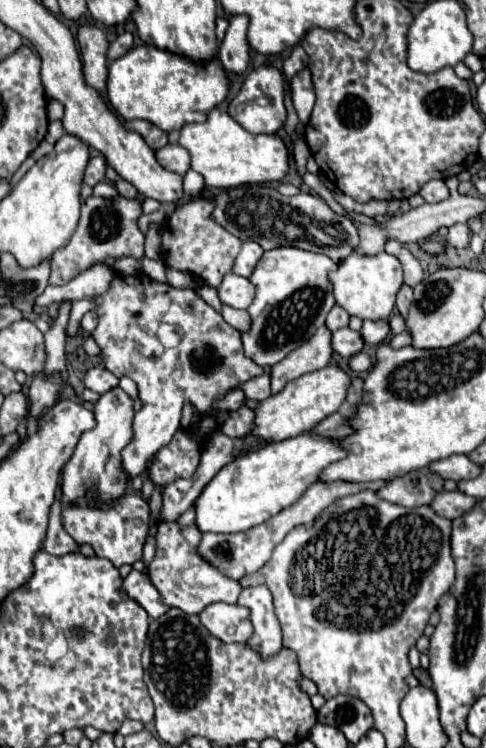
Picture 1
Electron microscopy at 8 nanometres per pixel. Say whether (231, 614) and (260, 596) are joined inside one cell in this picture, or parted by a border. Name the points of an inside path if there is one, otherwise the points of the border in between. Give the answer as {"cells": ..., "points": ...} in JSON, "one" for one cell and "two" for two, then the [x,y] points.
{"cells":"two","points":[[237,604],[249,610],[249,618],[251,621],[251,626],[253,626],[253,632],[251,632],[251,637],[245,643]]}

